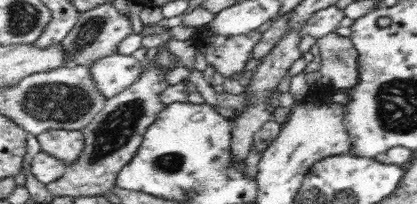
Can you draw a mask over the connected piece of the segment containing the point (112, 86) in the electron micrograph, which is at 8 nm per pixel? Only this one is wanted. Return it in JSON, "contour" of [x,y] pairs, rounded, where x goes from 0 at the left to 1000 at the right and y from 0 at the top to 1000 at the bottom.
{"contour":[[[271,255],[213,314],[218,382],[237,461],[271,480],[319,412],[341,363],[338,304],[317,270]]]}

